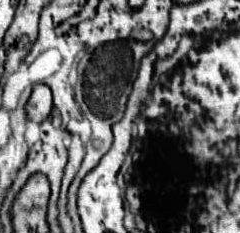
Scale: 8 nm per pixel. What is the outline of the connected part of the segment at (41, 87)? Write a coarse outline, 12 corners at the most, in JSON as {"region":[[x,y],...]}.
{"region":[[36,84],[26,102],[26,116],[42,122],[52,112],[52,92]]}

